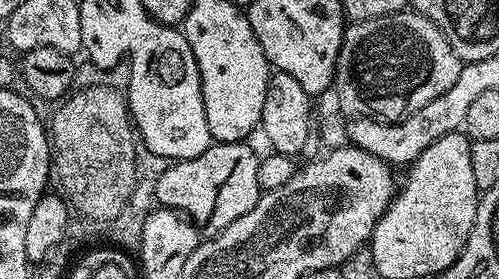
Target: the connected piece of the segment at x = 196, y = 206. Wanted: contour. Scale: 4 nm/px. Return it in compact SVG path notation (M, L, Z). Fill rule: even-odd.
M224 141L222 143L212 143L201 155L193 159L185 159L168 164L167 170L155 181L155 197L160 206L164 209L173 209L177 213L182 213L200 230L214 235L221 232L229 223L241 219L258 203L261 196L259 187L259 162L260 154L255 154L253 150L243 141ZM225 172L225 179L220 183L219 176Z

